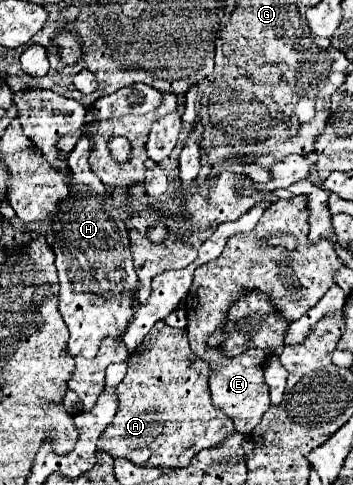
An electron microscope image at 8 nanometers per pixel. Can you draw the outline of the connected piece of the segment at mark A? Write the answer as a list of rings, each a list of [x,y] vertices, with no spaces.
[[[158,321],[152,331],[146,335],[144,343],[138,345],[138,351],[130,355],[128,359],[128,371],[126,377],[118,383],[116,395],[118,395],[118,411],[114,415],[114,421],[106,427],[102,437],[98,439],[98,451],[108,453],[110,457],[122,457],[136,465],[146,467],[186,467],[190,459],[200,449],[210,449],[218,445],[224,437],[234,433],[232,421],[218,411],[212,405],[208,385],[208,363],[202,359],[196,359],[192,349],[188,347],[186,331],[184,329],[172,329]]]

